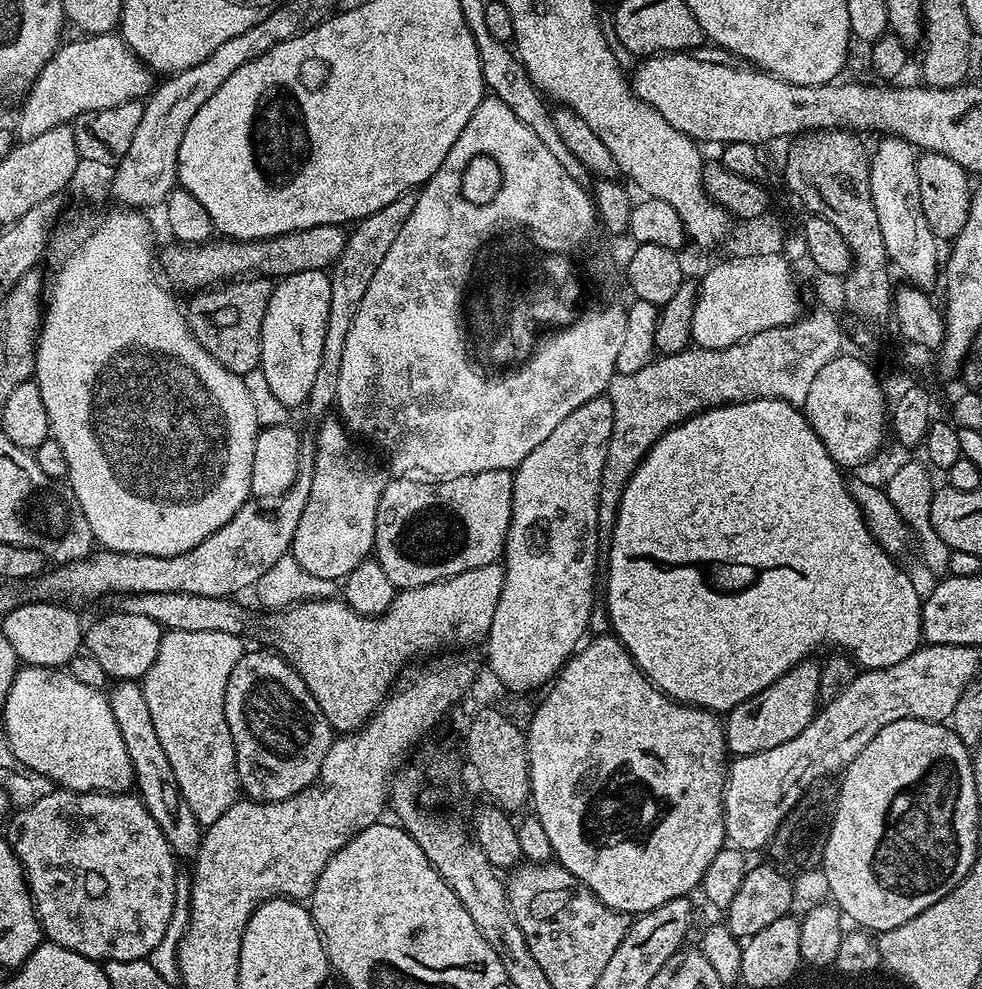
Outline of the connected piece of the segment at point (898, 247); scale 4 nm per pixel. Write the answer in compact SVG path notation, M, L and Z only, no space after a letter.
M885 135L876 149L871 149L868 177L870 178L870 194L874 198L874 210L878 210L878 226L882 230L882 242L886 242L886 254L891 267L905 276L909 285L921 290L928 290L932 283L937 283L938 269L942 264L941 245L930 230L930 222L926 222L926 214L922 214L922 194L918 190L918 170L916 169L917 149L910 142L898 136Z

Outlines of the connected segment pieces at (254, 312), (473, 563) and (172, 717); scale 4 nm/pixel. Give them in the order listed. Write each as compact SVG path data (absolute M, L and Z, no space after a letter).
M252 274L247 278L237 278L223 286L213 286L207 290L200 290L189 304L186 304L188 328L194 334L194 338L217 362L222 362L226 370L244 377L248 372L260 366L262 354L262 318L266 318L266 306L270 306L273 281L264 274Z
M482 470L478 474L449 476L435 482L424 478L392 478L378 502L374 559L398 590L448 580L454 574L462 574L462 570L497 563L503 557L511 521L512 472L509 470Z
M214 630L165 631L158 654L142 678L146 706L150 706L158 742L162 742L162 750L170 758L186 806L194 810L194 818L202 826L218 822L236 804L241 791L224 703L230 670L238 666L246 651L244 642L234 634Z

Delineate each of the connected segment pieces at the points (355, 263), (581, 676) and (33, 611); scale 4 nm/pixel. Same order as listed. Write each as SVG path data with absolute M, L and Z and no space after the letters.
M409 194L394 198L390 206L382 206L382 210L374 210L365 220L359 221L348 232L346 250L342 250L342 258L332 265L328 281L330 282L330 314L326 318L326 338L322 342L322 362L318 362L318 374L314 377L314 386L310 386L306 411L320 418L327 408L331 409L336 402L338 390L338 370L342 370L342 349L346 346L346 334L350 334L350 326L354 326L354 318L358 314L358 306L362 306L362 297L374 279L378 266L382 266L382 258L390 251L390 242L398 238L398 230L410 218L410 210L414 210L415 195Z
M605 634L590 640L573 652L564 667L556 673L544 701L533 714L532 721L526 724L528 773L532 791L530 808L536 820L542 822L542 830L546 830L546 838L550 838L553 857L560 865L570 870L574 878L581 880L607 908L625 914L639 914L662 906L662 902L688 896L692 891L695 893L700 887L700 880L706 874L706 866L710 866L714 854L725 847L724 781L728 778L730 753L728 743L724 741L724 726L717 713L708 712L705 708L694 708L690 704L681 704L680 701L669 698L666 693L659 692L615 636Z
M27 602L21 603L14 610L10 610L2 617L2 630L9 640L10 646L14 646L14 654L17 661L34 668L63 669L76 656L76 651L81 651L84 642L85 625L80 624L80 616L72 608L59 608L56 602Z

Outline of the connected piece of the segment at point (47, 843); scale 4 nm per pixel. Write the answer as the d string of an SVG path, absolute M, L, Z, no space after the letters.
M54 790L50 794L46 794L46 798L38 798L38 802L34 802L34 806L19 809L11 817L8 826L6 839L11 844L12 849L16 851L16 857L20 859L20 864L24 867L24 874L28 877L28 888L32 891L32 902L36 906L36 916L40 920L43 935L49 941L57 943L60 948L74 950L74 954L85 956L90 962L143 960L150 954L150 950L154 950L154 946L158 946L158 942L162 942L162 934L166 934L166 926L170 922L170 914L174 910L176 874L178 871L176 863L178 860L172 851L172 847L166 842L158 822L154 822L150 810L146 810L146 806L141 802L139 795L128 792Z

